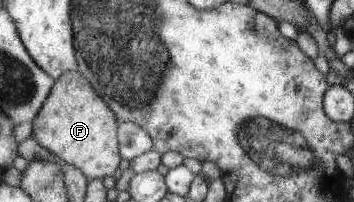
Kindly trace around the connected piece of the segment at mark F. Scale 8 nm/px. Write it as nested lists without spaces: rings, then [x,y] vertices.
[[[80,71],[66,72],[54,84],[36,120],[32,135],[60,161],[81,169],[89,180],[114,175],[122,163],[117,114]]]

